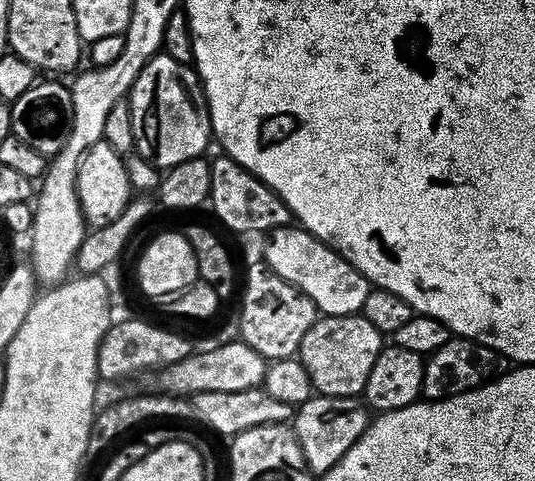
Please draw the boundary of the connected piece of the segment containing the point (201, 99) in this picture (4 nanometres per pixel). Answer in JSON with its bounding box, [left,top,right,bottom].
[128,53,212,169]

